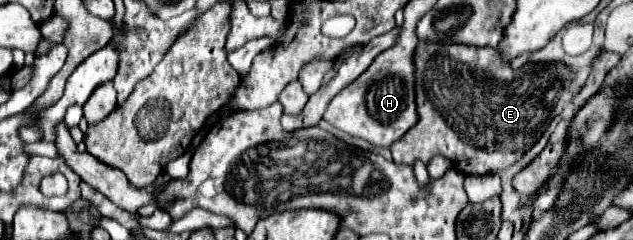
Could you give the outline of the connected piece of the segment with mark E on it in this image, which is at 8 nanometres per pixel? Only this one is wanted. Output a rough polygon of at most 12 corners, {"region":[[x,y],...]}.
{"region":[[422,39],[396,163],[518,161],[570,103],[562,63]]}

